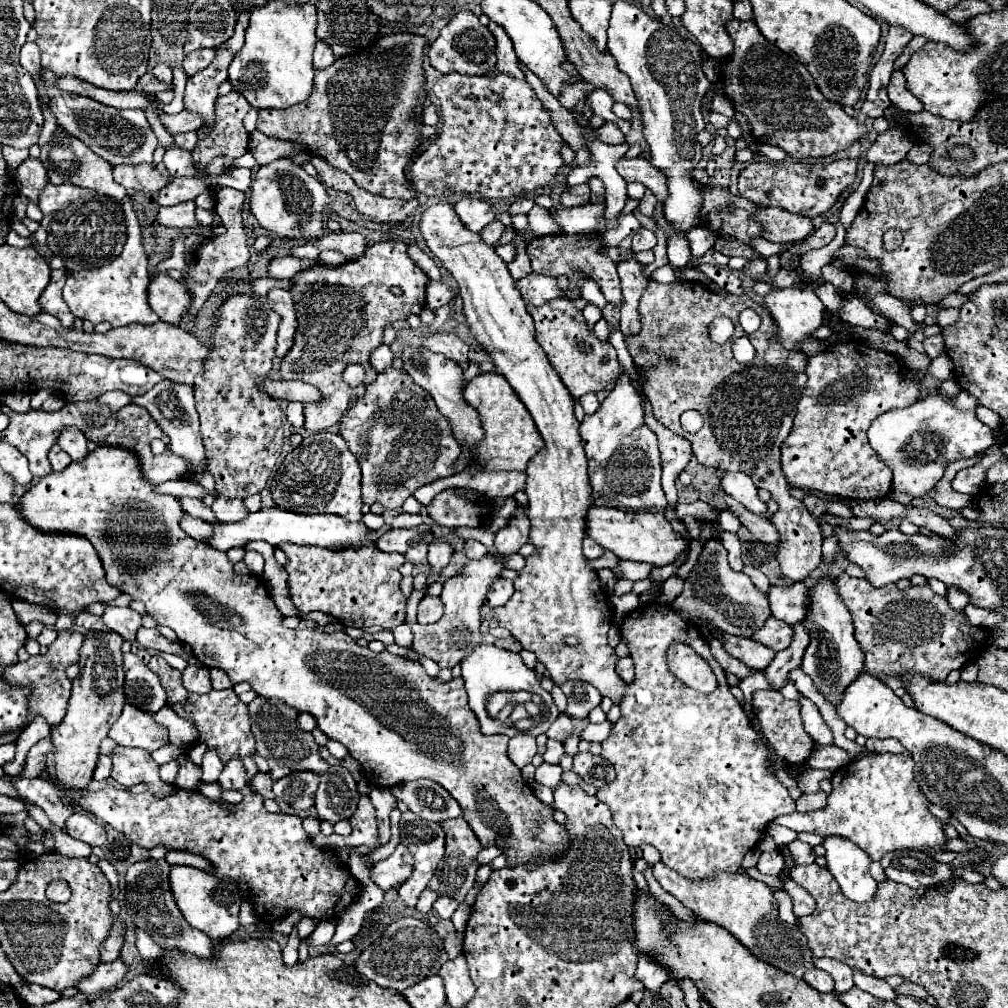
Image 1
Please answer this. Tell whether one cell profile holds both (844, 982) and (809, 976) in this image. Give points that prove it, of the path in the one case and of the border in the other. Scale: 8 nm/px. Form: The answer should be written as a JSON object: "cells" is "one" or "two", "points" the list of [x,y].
{"cells":"two","points":[[815,966],[818,969],[823,969],[824,971],[826,971],[826,973],[829,973],[832,976],[832,979],[834,979],[835,981],[834,992]]}

